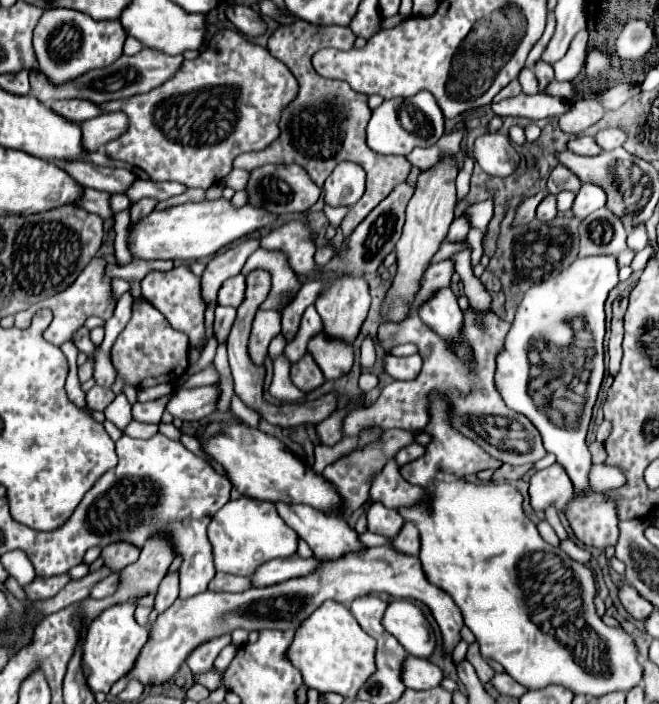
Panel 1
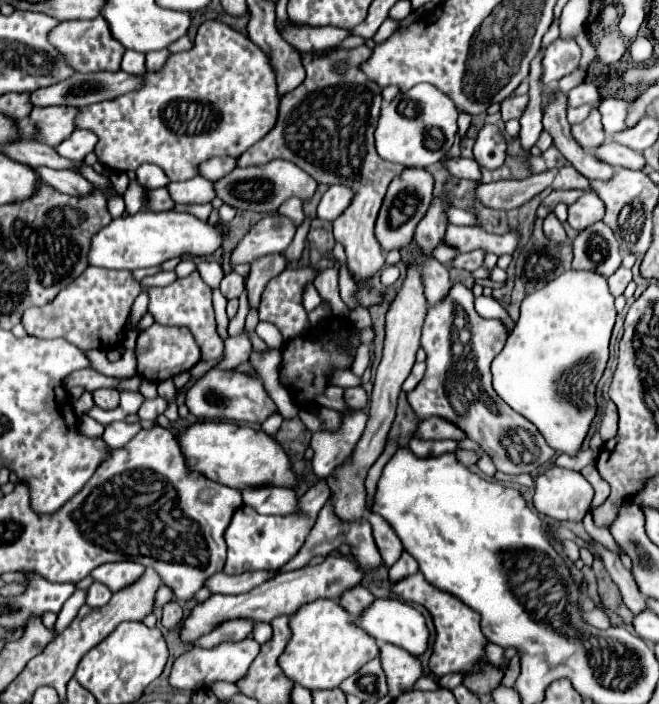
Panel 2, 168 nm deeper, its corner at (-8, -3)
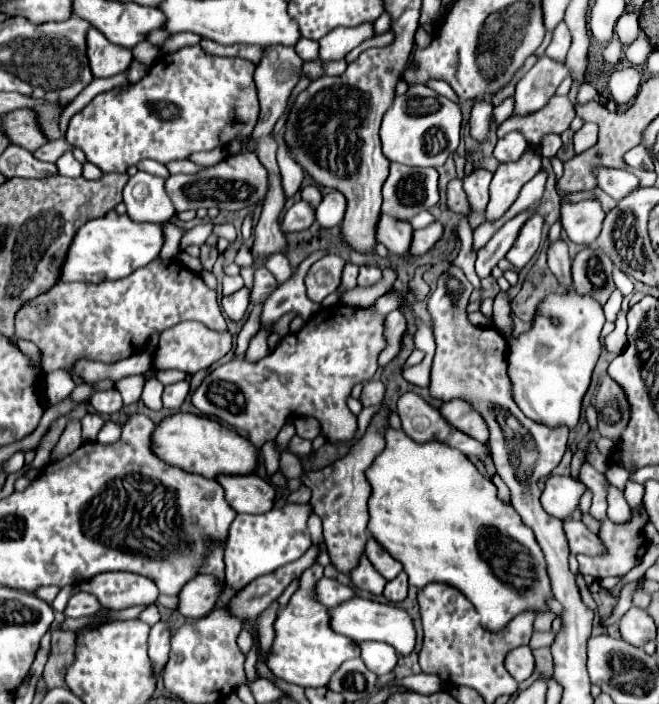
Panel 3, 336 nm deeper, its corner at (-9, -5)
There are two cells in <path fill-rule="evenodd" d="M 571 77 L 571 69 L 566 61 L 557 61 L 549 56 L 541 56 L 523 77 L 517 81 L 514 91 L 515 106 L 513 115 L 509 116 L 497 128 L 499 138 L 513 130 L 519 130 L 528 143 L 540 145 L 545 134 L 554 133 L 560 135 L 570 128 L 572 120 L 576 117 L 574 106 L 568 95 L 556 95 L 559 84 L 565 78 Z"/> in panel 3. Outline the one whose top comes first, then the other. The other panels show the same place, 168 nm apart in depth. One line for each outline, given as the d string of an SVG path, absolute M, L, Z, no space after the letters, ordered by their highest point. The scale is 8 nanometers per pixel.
M546 55L538 58L535 65L517 81L513 115L527 115L541 109L556 95L559 84L568 77L571 77L568 62Z
M554 95L549 102L527 115L511 115L497 128L499 138L513 130L519 130L528 143L540 145L545 134L560 135L570 128L576 117L574 106L568 95Z

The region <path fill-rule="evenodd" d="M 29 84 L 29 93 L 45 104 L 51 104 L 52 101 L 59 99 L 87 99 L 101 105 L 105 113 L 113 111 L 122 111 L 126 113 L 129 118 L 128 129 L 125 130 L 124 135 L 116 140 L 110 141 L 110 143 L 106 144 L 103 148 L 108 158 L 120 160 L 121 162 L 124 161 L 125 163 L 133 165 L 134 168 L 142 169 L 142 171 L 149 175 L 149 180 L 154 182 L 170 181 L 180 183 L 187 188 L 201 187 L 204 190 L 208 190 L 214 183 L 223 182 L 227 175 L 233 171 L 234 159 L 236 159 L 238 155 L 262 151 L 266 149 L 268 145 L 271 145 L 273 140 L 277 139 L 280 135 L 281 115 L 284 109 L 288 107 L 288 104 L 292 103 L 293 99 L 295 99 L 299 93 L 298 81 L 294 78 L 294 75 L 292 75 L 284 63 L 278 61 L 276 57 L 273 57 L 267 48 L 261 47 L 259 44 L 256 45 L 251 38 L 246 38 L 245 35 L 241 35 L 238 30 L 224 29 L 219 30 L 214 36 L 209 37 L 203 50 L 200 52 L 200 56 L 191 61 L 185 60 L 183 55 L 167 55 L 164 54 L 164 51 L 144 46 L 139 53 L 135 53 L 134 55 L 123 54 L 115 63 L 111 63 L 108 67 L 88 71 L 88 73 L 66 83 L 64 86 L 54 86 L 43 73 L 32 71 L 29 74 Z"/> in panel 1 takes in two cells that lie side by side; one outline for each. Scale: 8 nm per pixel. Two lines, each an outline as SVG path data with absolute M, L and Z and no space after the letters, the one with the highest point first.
M219 30L208 41L200 56L185 60L172 79L153 91L128 99L101 104L105 113L122 111L128 115L128 129L124 135L110 141L103 148L108 158L124 161L142 169L154 182L175 182L208 190L233 171L234 159L244 153L262 151L280 135L281 115L298 96L299 85L288 67L238 30Z
M144 46L139 53L134 55L123 54L108 67L88 71L88 73L66 83L64 86L54 86L43 73L31 71L29 74L29 93L45 104L51 104L52 101L59 99L76 98L87 99L101 105L109 101L128 99L134 95L153 91L156 87L160 87L160 84L172 79L173 75L180 71L184 61L183 55L167 55L164 54L164 51Z

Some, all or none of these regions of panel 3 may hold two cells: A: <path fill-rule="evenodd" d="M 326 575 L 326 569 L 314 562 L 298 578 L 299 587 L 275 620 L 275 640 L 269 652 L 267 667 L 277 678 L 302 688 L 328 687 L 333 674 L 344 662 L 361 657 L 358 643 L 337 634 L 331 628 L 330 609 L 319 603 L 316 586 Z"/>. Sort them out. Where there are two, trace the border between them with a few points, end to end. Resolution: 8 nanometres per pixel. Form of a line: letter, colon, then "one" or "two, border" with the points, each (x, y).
A: one

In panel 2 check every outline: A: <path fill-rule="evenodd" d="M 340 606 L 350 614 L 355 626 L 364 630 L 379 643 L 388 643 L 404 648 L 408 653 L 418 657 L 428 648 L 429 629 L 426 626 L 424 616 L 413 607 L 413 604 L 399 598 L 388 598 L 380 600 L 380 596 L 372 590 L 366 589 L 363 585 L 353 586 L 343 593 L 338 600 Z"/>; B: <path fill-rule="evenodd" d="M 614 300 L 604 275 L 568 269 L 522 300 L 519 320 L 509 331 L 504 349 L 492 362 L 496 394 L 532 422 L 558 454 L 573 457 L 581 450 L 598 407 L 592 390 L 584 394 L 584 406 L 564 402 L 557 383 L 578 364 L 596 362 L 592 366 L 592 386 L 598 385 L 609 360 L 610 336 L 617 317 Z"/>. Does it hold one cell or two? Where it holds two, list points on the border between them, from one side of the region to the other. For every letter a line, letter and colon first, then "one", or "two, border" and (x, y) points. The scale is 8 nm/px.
A: two, border (376, 595), (370, 604), (351, 617)
B: one

